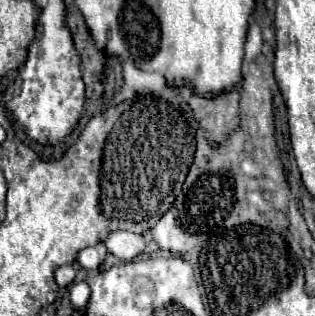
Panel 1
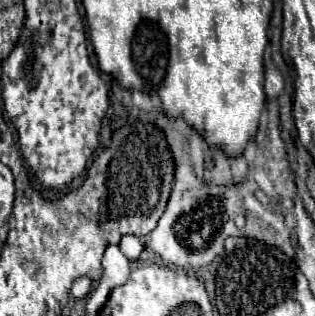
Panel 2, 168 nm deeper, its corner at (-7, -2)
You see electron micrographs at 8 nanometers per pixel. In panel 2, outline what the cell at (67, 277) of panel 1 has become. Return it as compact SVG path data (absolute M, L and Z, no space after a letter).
M79 278L79 280L75 280L75 284L71 288L71 294L75 298L85 298L91 292L91 288L93 288L93 282L89 278Z

